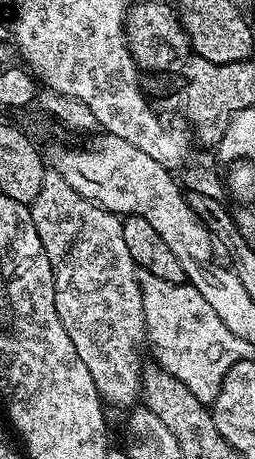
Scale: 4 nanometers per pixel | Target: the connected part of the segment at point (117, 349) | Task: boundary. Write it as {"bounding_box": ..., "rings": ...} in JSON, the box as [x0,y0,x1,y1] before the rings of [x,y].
{"bounding_box":[29,171,148,407],"rings":[[[56,171],[46,172],[44,183],[40,183],[40,195],[36,195],[29,206],[32,223],[36,223],[36,235],[40,235],[40,243],[52,267],[56,315],[60,315],[60,323],[64,323],[68,339],[72,339],[80,360],[92,374],[92,383],[96,383],[103,402],[119,401],[125,407],[137,406],[142,392],[144,368],[142,344],[147,344],[148,334],[142,286],[138,283],[139,270],[132,255],[128,255],[128,247],[124,243],[123,218],[84,199]]]}

